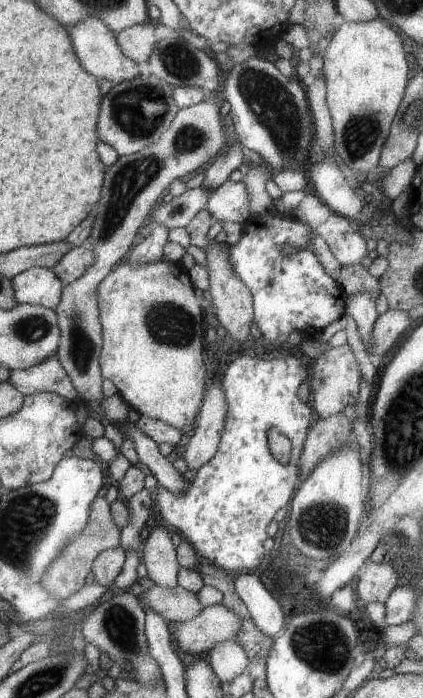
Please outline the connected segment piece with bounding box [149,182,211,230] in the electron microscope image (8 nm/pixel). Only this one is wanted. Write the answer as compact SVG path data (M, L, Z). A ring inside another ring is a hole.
M202 182L197 188L186 189L180 196L173 197L168 204L159 204L149 219L168 230L185 227L199 210L205 208L210 194L210 188Z

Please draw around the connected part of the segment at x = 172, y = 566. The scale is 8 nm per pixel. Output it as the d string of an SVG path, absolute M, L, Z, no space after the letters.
M157 526L151 530L147 539L143 540L138 552L139 561L147 573L143 579L145 584L153 584L159 588L175 588L179 564L170 538L168 529Z

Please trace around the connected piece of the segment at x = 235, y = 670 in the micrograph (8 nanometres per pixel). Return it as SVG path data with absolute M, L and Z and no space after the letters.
M219 642L208 651L208 662L211 670L220 682L229 682L238 674L245 672L247 654L237 642Z

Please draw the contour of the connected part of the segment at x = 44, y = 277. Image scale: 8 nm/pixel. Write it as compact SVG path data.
M45 267L28 268L10 280L16 304L33 304L54 309L63 290L53 270Z

